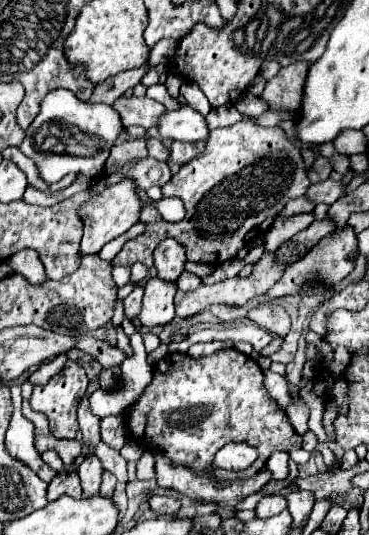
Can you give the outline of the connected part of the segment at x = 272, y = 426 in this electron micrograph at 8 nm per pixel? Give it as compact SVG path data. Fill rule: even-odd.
M225 348L221 352L215 352L215 354L199 358L199 360L195 360L187 354L179 354L179 352L171 354L171 364L169 364L169 360L159 360L155 364L153 380L141 392L137 402L127 410L125 428L127 428L129 436L135 442L139 442L143 448L157 450L163 456L167 456L175 466L189 468L197 474L211 472L215 480L253 476L265 466L271 452L275 452L275 450L289 452L291 446L301 444L301 436L293 430L285 412L279 410L277 404L267 396L267 392L263 388L263 372L261 372L259 364L255 368L253 358L249 358L249 356L245 356L245 354L241 354L233 348ZM197 410L203 410L203 414L195 416ZM227 442L247 442L249 446L257 448L259 450L257 460L243 472L227 472L227 470L221 470L221 468L213 468L215 452L221 446L225 446Z

